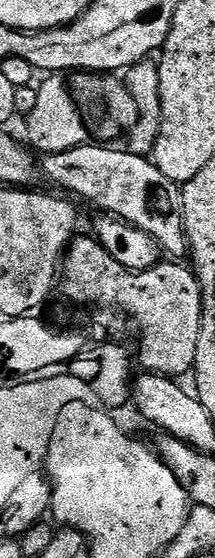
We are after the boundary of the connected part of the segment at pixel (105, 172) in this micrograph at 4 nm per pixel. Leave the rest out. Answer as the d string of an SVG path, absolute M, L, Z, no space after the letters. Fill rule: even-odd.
M86 143L67 151L46 154L41 161L41 171L44 178L46 175L51 182L66 189L63 190L66 194L74 193L69 195L91 201L99 205L104 214L147 231L166 254L174 253L177 259L184 258L181 257L184 253L186 256L185 218L181 212L178 182L167 179L148 156L131 154L125 147Z

